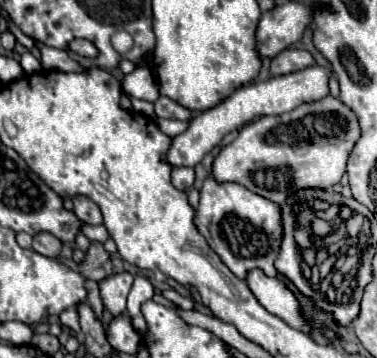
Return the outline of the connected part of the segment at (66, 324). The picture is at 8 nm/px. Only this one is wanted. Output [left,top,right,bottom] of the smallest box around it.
[58,308,80,334]

